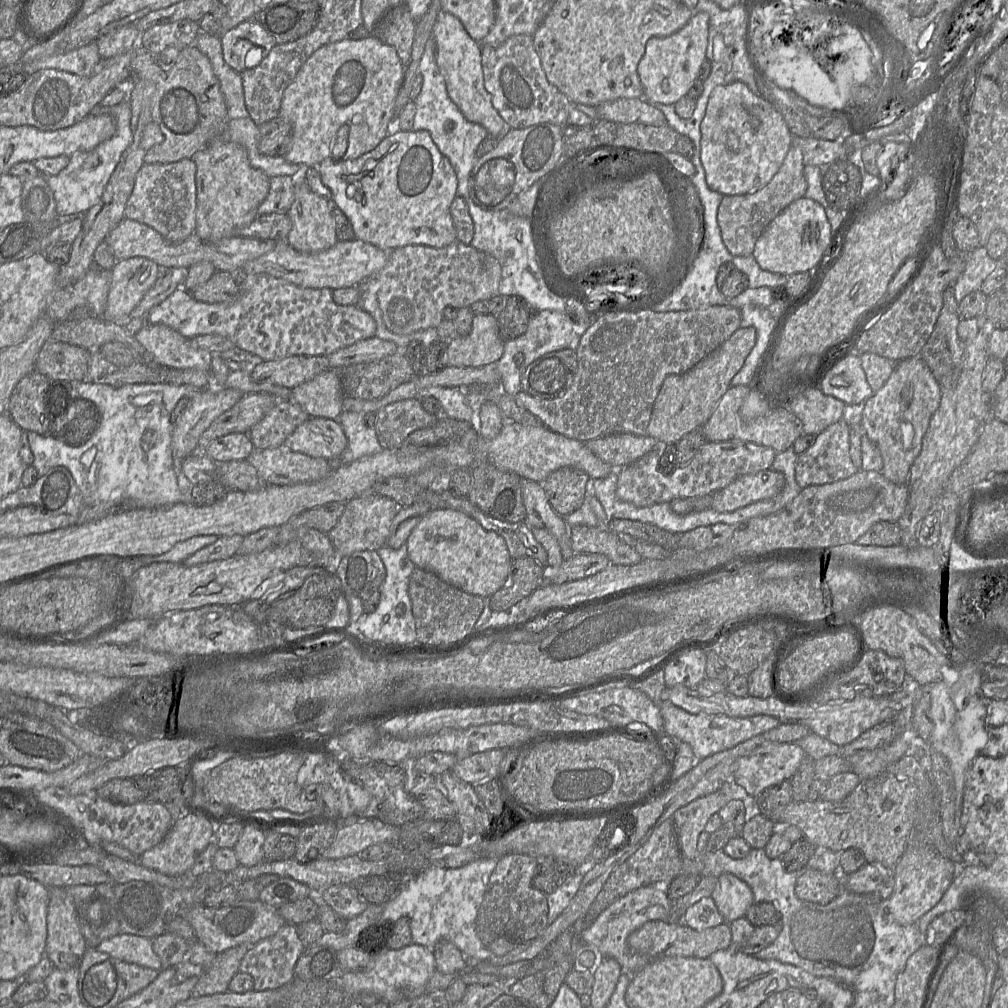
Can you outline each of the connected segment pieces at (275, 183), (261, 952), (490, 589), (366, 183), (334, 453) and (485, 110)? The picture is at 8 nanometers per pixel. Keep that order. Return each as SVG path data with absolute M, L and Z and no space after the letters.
M274 176L269 178L269 191L258 207L258 216L266 214L287 214L295 196L294 183L290 176Z
M285 924L275 935L253 944L241 960L239 970L253 977L254 991L273 990L294 979L294 969L303 950L296 925Z
M433 509L420 520L407 540L408 555L419 568L435 573L449 585L471 595L490 597L508 584L512 557L505 540L484 529L467 514Z
M394 129L375 149L359 158L327 158L315 168L332 194L334 207L351 223L356 239L386 252L408 245L444 248L457 241L450 206L457 196L458 179L449 159L440 152L429 132Z
M310 417L285 440L283 447L333 464L340 462L347 437L338 420Z
M442 10L436 17L431 38L435 44L437 65L444 77L448 95L453 103L469 122L483 126L489 136L497 140L505 136L511 127L494 108L491 95L485 88L481 45L470 37L458 18Z

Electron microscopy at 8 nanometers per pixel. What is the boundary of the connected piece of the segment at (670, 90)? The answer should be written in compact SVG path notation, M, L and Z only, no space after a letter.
M694 11L687 24L674 34L666 37L652 37L647 41L644 55L637 67L644 99L652 104L674 105L687 95L706 59L708 29L708 13Z

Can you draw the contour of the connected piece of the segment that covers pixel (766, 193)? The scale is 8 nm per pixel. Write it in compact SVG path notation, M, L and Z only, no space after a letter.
M791 145L778 172L763 188L753 193L723 196L717 211L717 221L722 240L733 256L752 255L756 241L769 223L790 203L805 196L807 182L804 167L800 149Z

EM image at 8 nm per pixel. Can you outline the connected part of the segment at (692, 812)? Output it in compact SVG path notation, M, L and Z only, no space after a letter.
M733 781L719 791L701 796L679 808L672 817L682 855L688 859L699 857L698 839L710 817L731 800L748 797Z

